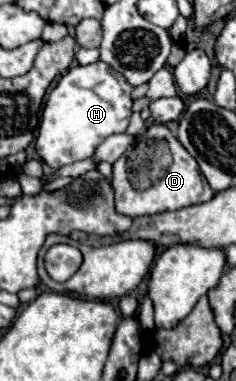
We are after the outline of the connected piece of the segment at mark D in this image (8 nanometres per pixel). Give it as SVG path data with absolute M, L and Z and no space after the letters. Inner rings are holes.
M155 124L141 134L133 146L113 164L113 188L115 188L115 206L119 214L125 216L147 216L167 210L179 210L197 202L207 202L213 198L213 190L199 172L197 160L179 144L179 140L169 132L165 124ZM169 146L169 150L167 150ZM127 164L127 170L125 170ZM133 184L135 188L133 188Z

